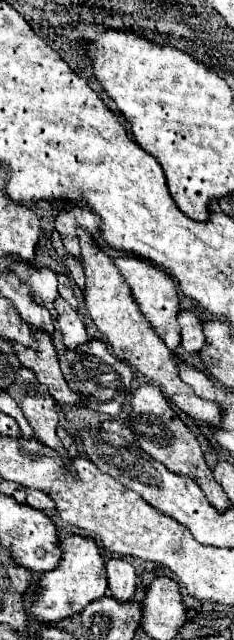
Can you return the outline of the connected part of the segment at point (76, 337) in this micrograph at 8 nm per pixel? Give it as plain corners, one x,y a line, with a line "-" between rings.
58,297
54,301
54,307
56,307
56,323
60,327
60,333
62,333
62,341
66,347
78,347
82,343
86,343
90,337
86,333
86,327
82,323
82,319
78,317
78,313
62,299

